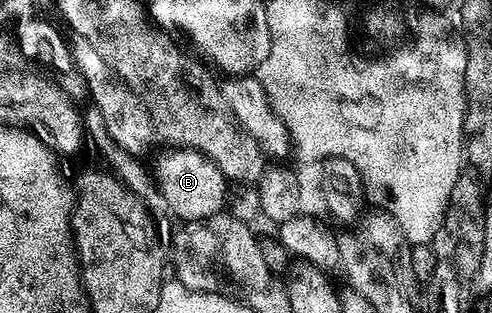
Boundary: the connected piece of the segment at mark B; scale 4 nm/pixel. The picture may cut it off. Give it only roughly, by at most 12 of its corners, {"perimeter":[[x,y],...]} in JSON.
{"perimeter":[[172,148],[153,176],[172,214],[224,212],[229,182],[208,157]]}

